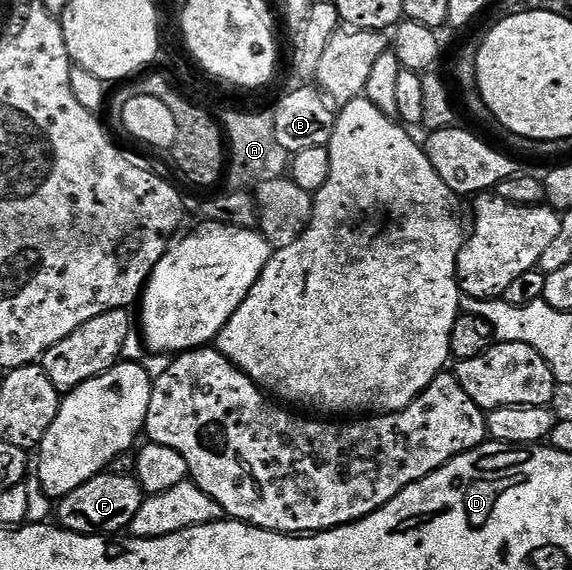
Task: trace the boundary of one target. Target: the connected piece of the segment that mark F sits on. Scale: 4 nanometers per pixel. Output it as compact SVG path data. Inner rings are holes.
M104 472L81 484L81 488L73 488L73 492L58 499L57 522L62 529L69 532L115 536L130 527L133 516L137 516L141 509L144 497L143 490L134 476Z

